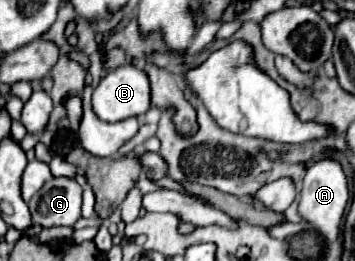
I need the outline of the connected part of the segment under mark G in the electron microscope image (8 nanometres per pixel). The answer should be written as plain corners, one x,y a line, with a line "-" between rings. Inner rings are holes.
50,178
28,202
38,226
74,226
80,218
82,186
74,178

